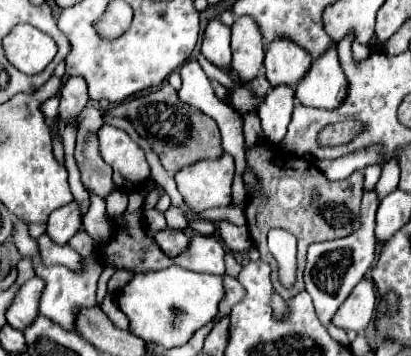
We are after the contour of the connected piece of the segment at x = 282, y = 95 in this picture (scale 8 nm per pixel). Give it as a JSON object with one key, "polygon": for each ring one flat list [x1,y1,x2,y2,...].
{"polygon":[[278,85,268,91,258,107,258,117,262,121,264,137,272,143,280,143,286,135,292,109,294,109,294,87]]}

